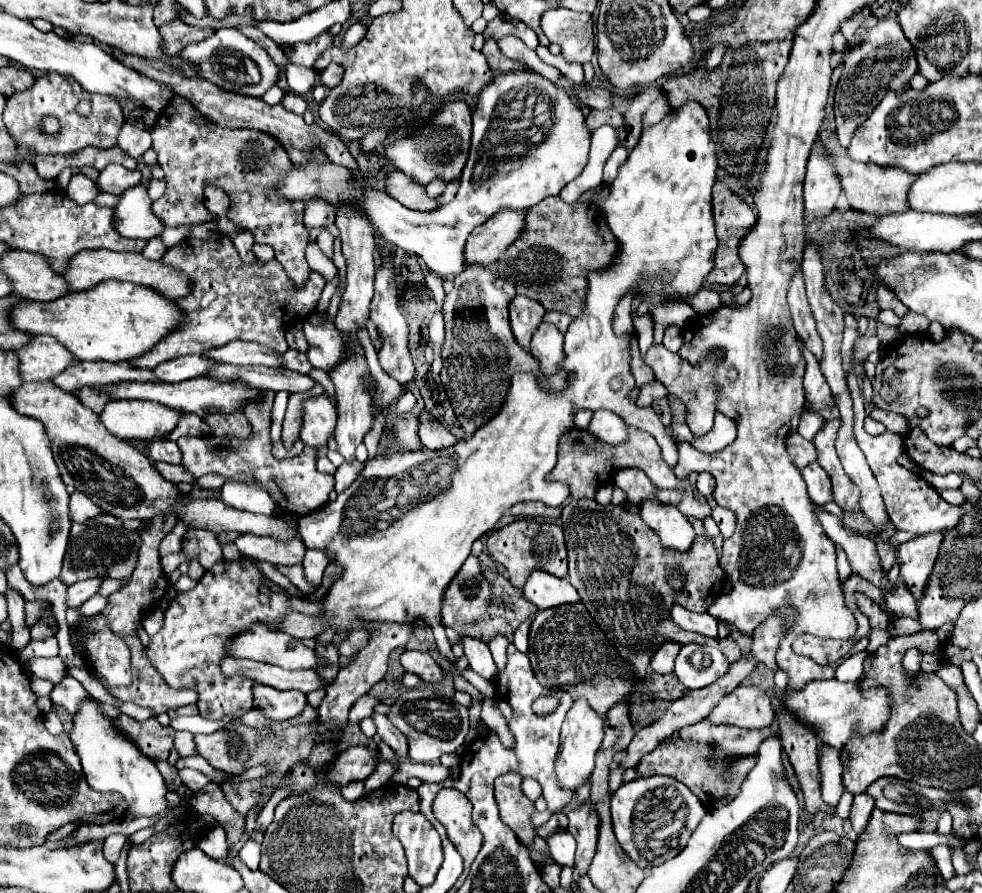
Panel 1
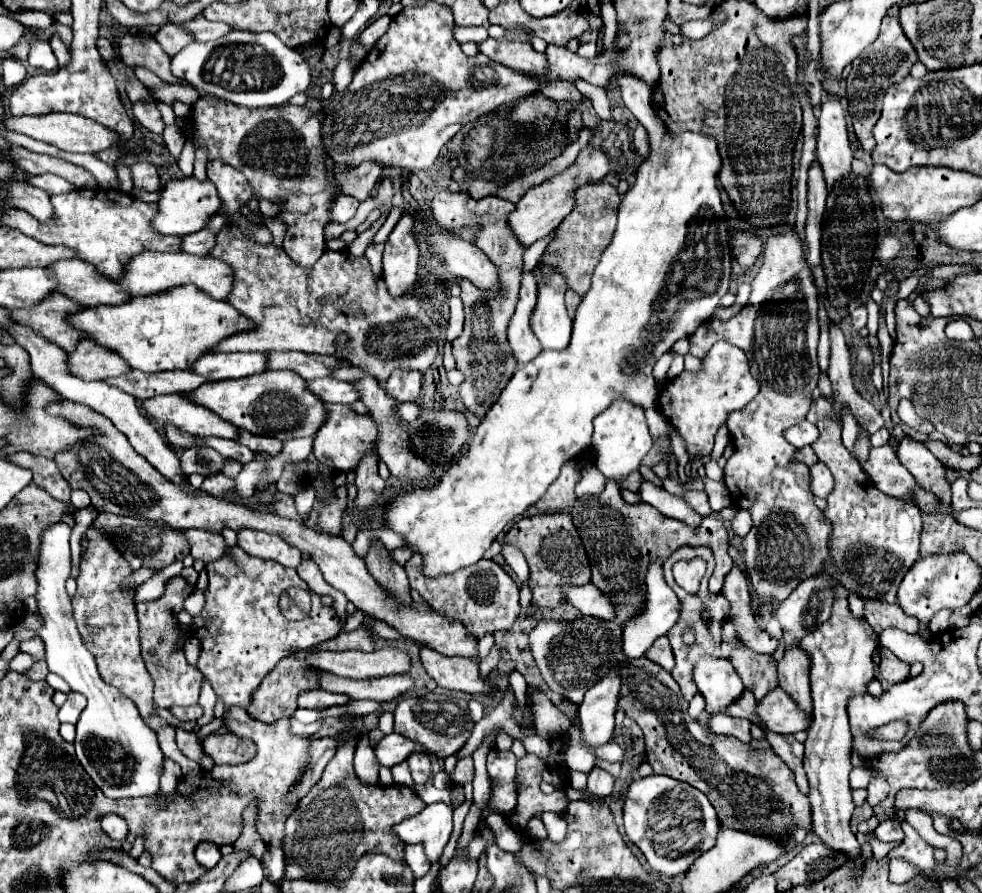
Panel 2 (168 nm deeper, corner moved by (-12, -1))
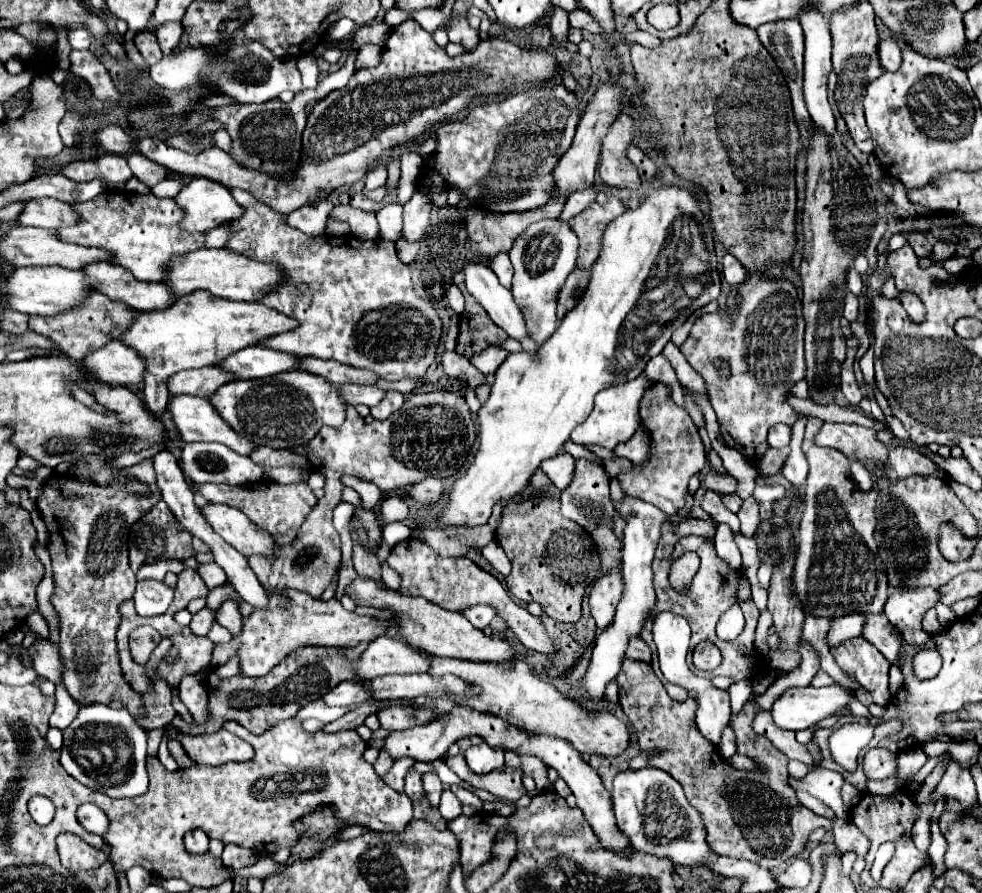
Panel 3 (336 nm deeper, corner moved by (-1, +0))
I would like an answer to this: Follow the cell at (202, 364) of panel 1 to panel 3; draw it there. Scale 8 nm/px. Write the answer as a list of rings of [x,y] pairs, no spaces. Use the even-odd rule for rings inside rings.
[[[253,346],[253,348],[243,348],[241,352],[233,352],[233,356],[221,360],[221,364],[217,366],[227,368],[227,372],[233,372],[233,376],[237,376],[239,380],[253,380],[295,370],[297,362],[299,358],[293,354]]]

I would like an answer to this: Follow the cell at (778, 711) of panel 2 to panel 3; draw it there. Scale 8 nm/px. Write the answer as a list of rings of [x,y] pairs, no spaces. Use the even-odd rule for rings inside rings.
[[[841,686],[789,688],[773,702],[771,716],[779,728],[797,732],[847,708],[849,700],[851,692]]]

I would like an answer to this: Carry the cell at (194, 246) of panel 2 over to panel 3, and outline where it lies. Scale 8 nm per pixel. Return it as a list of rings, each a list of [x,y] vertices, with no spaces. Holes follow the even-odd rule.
[[[215,228],[215,230],[209,230],[205,234],[205,244],[203,246],[211,246],[211,248],[221,248],[225,246],[229,240],[229,230],[227,228]]]

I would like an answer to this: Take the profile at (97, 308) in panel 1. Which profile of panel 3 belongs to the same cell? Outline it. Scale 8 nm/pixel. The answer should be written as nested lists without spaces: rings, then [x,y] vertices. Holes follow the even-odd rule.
[[[189,292],[179,296],[175,304],[157,312],[139,312],[133,318],[133,324],[121,332],[121,344],[129,344],[129,348],[137,348],[141,356],[145,356],[145,364],[149,364],[149,372],[145,372],[143,380],[143,400],[147,410],[161,422],[161,416],[167,408],[167,390],[165,380],[181,370],[203,368],[217,364],[231,352],[237,352],[245,346],[257,344],[261,338],[287,332],[295,328],[297,322],[289,320],[285,314],[279,314],[273,308],[267,308],[257,302],[229,302],[209,292]]]

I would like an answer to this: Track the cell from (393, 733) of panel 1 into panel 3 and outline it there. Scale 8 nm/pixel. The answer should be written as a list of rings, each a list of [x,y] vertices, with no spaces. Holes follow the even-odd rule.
[[[409,768],[407,776],[405,776],[405,794],[415,800],[415,798],[421,798],[425,792],[423,792],[423,784],[421,784],[421,774],[415,772],[413,768]]]

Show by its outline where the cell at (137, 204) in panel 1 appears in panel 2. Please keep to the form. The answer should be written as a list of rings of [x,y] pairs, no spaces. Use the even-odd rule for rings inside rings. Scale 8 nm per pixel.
[[[196,177],[168,181],[166,187],[162,189],[162,197],[158,205],[160,205],[160,213],[152,223],[154,229],[162,235],[178,235],[178,237],[206,229],[208,221],[222,209],[222,201],[212,181],[198,181]]]

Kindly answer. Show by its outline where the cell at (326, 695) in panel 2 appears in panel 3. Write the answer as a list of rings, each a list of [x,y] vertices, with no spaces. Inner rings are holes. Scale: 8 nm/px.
[[[361,680],[341,682],[337,688],[329,690],[323,696],[325,704],[329,704],[329,706],[347,706],[347,708],[359,706],[359,704],[363,704],[367,700],[369,700],[369,694],[361,688]]]

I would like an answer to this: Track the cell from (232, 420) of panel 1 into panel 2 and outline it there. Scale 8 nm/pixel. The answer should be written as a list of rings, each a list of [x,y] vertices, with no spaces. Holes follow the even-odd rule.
[[[248,431],[240,433],[238,443],[250,447],[256,453],[268,453],[268,455],[278,455],[282,451],[282,441],[276,441],[272,437],[260,437],[260,435],[252,435]]]

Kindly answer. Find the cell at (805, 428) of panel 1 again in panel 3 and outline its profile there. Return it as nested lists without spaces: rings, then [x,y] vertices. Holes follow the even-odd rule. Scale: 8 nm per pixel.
[[[775,424],[771,430],[769,430],[769,444],[773,448],[783,448],[783,446],[789,446],[791,442],[791,426],[787,424]]]

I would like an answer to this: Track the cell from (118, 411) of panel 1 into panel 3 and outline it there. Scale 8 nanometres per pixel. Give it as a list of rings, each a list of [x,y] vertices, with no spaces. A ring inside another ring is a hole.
[[[171,396],[169,414],[185,442],[221,442],[245,456],[255,448],[253,442],[239,436],[229,424],[225,424],[225,420],[221,420],[207,398]]]

